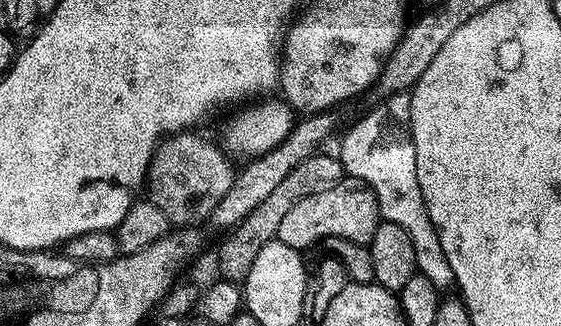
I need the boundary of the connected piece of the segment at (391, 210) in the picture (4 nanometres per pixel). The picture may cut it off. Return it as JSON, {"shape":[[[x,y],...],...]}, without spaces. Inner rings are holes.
{"shape":[[[406,92],[394,94],[391,98],[385,99],[383,106],[386,107],[379,114],[374,110],[370,110],[359,122],[351,126],[350,131],[342,138],[342,147],[336,150],[336,157],[342,163],[343,171],[351,179],[365,182],[373,190],[378,201],[378,212],[381,221],[400,224],[400,228],[404,228],[404,232],[408,232],[408,237],[412,240],[412,248],[416,248],[418,273],[428,280],[432,280],[432,284],[438,291],[449,291],[446,289],[449,286],[451,289],[455,285],[452,264],[448,264],[448,256],[444,256],[444,248],[440,248],[440,236],[436,236],[436,228],[428,216],[422,189],[418,186],[418,181],[416,180],[416,148],[408,133],[410,95]]]}

